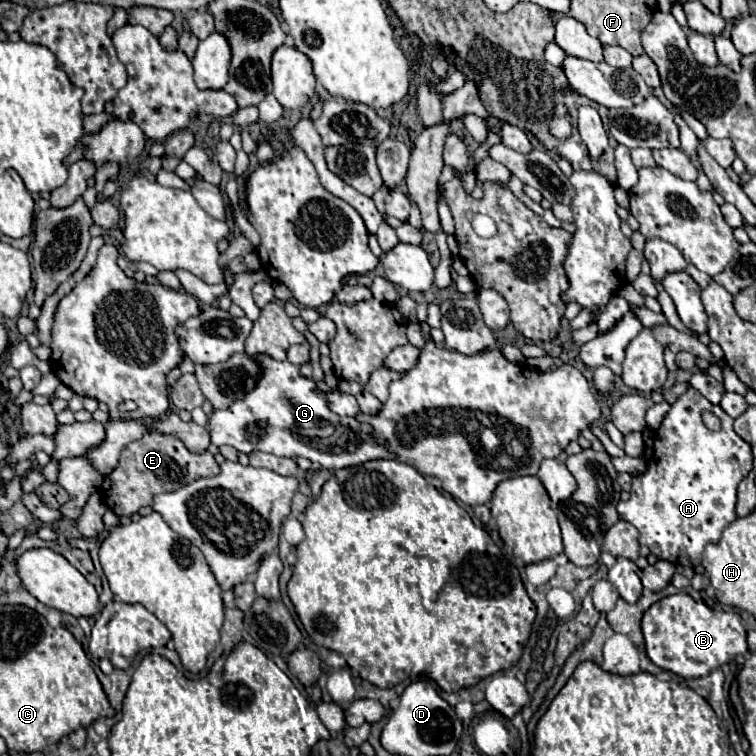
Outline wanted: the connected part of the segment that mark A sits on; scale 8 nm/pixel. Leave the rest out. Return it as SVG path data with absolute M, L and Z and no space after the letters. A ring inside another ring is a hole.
M688 388L668 410L662 426L656 430L653 458L648 460L647 471L634 478L630 490L630 500L618 502L616 510L620 520L630 522L640 532L640 544L648 546L658 560L668 560L676 566L694 568L702 560L706 544L718 544L722 530L736 520L736 488L742 478L752 470L752 450L750 444L736 436L732 428L732 418L720 408L710 404L696 388ZM702 412L712 412L720 418L722 428L718 432L708 430L702 422Z

